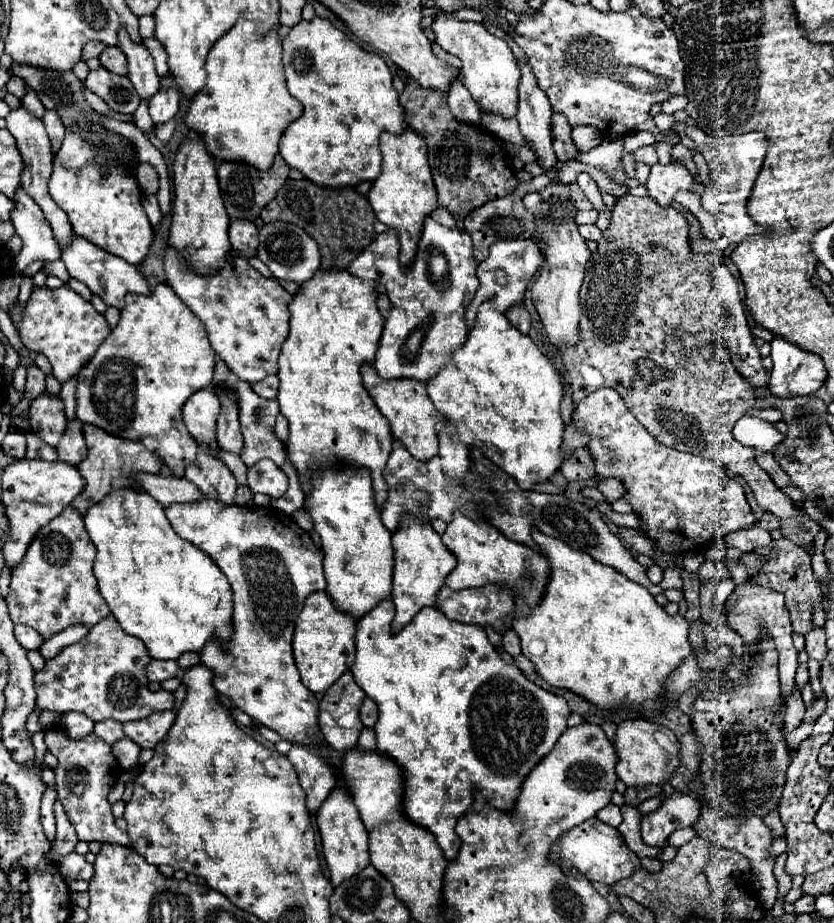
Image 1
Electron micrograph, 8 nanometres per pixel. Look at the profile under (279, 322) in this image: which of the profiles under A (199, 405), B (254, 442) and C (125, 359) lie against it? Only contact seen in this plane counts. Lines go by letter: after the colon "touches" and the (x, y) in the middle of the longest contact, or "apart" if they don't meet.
A: apart
B: touches (233, 372)
C: touches (195, 315)

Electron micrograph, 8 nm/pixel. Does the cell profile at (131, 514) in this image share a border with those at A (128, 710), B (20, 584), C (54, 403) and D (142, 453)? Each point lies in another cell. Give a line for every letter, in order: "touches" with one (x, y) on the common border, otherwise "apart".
A: touches (131, 635)
B: touches (93, 565)
C: apart
D: touches (107, 494)

